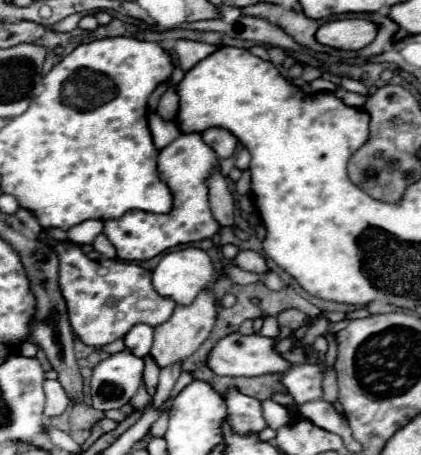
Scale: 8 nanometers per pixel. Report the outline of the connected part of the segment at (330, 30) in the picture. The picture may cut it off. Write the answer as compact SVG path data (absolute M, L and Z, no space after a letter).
M340 19L324 23L316 31L316 41L326 47L358 51L372 43L376 37L376 25L364 19Z

